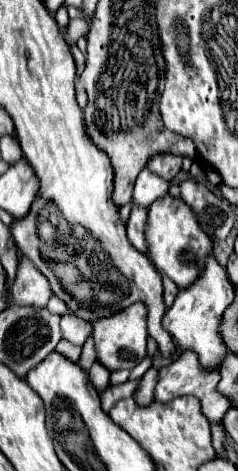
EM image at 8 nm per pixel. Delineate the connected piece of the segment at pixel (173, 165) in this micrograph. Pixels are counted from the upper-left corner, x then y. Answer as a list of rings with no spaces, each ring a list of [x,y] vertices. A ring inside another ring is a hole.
[[[157,154],[157,156],[153,156],[153,158],[149,160],[147,168],[149,168],[149,172],[161,176],[163,180],[171,180],[171,178],[181,170],[179,158],[171,156],[171,154]]]

